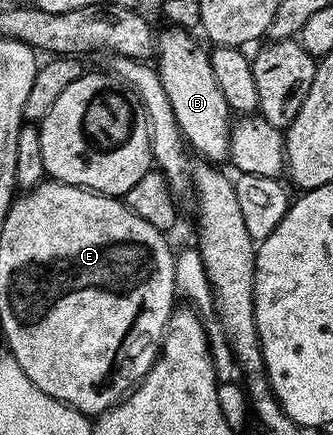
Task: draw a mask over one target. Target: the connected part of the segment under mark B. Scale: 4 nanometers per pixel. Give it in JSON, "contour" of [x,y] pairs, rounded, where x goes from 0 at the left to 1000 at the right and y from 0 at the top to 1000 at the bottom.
{"contour":[[[505,64],[471,76],[465,156],[502,228],[514,228],[514,255],[526,255],[553,329],[631,375],[673,372],[688,356],[694,253],[682,228],[670,228],[670,209],[658,209],[646,163],[634,163],[619,106],[604,106],[565,67]]]}

